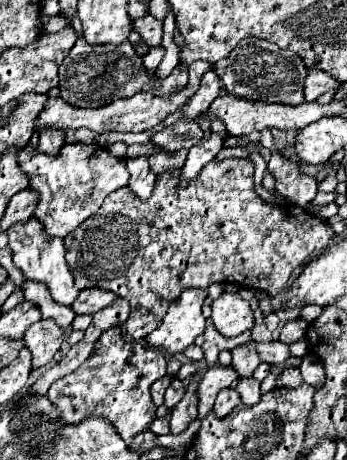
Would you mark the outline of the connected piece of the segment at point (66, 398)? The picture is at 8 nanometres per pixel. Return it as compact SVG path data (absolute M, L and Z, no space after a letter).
M109 328L95 342L93 354L69 376L59 378L47 392L49 400L59 408L61 420L69 424L79 424L89 416L107 418L119 436L131 444L131 438L145 432L155 418L157 406L151 400L151 384L165 374L165 354L157 348L147 348L145 344L125 342L121 328Z

